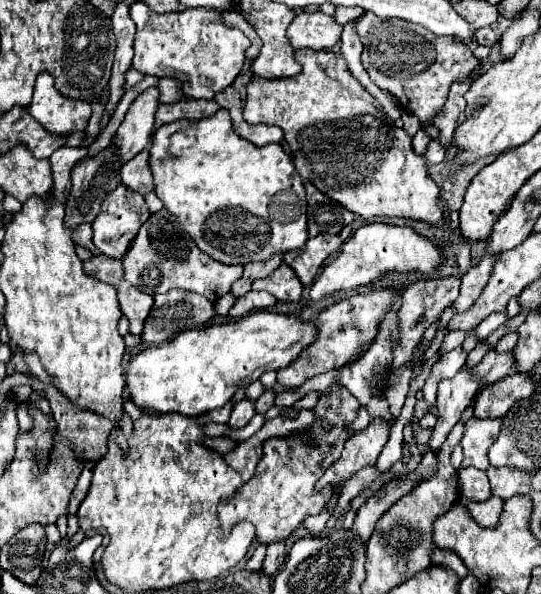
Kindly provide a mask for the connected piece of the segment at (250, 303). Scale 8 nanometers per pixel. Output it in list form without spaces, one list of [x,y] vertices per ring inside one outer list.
[[[250,290],[250,292],[246,292],[244,296],[240,296],[236,300],[236,304],[230,310],[230,316],[232,318],[242,318],[242,316],[254,312],[254,310],[272,308],[274,304],[276,304],[276,298],[270,296],[268,292],[254,292],[254,290]]]

